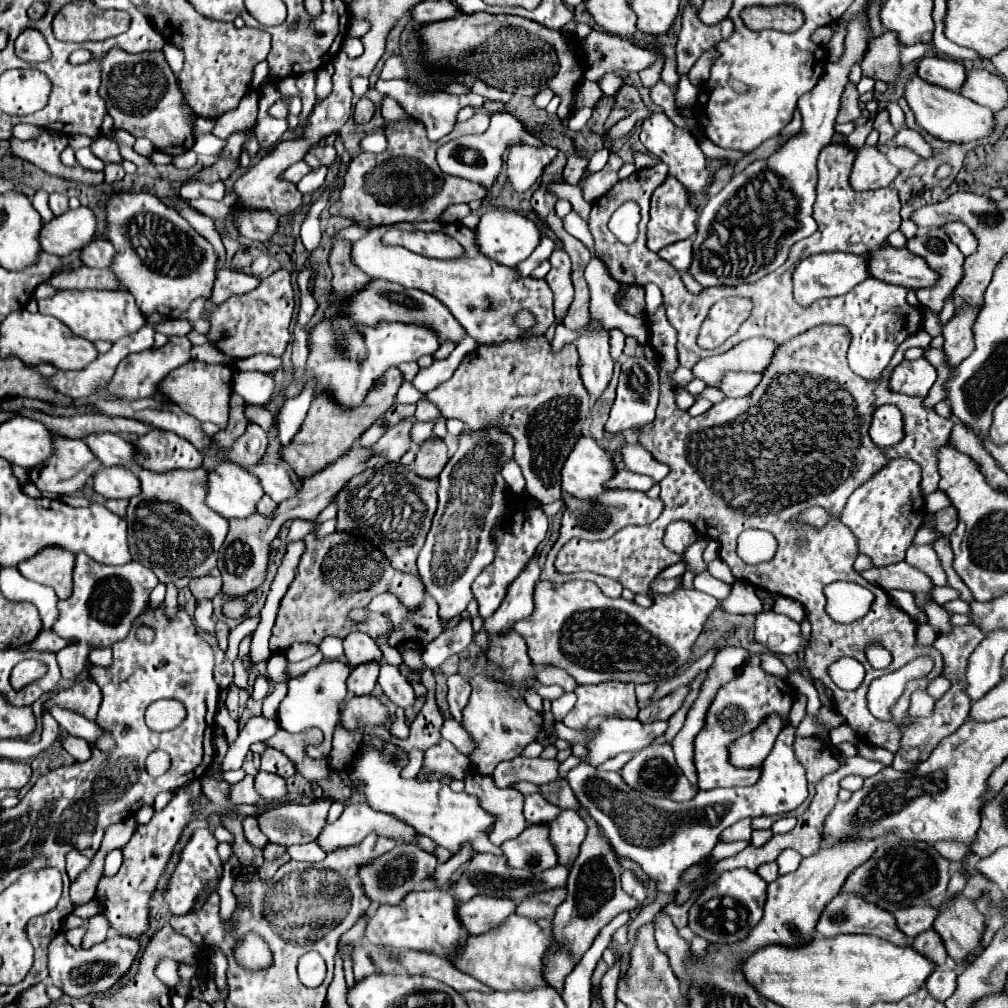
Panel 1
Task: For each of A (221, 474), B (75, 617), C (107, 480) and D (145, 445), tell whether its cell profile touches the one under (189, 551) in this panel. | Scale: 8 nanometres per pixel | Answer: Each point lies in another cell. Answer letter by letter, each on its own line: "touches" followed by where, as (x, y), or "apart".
A: touches (209, 506)
B: touches (147, 568)
C: touches (139, 484)
D: touches (169, 470)

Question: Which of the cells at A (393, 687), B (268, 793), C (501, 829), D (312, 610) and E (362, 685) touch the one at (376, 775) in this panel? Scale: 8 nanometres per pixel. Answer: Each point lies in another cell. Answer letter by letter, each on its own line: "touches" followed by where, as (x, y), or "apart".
A: apart
B: apart
C: touches (488, 813)
D: apart
E: apart

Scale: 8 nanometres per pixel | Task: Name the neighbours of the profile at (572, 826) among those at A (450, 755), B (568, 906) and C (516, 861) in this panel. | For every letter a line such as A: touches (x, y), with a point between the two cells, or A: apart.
A: apart
B: touches (583, 839)
C: touches (550, 842)

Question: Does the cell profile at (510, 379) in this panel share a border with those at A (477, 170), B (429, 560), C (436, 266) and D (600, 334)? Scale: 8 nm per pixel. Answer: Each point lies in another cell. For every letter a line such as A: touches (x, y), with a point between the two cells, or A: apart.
A: apart
B: touches (498, 431)
C: touches (512, 339)
D: touches (579, 373)

